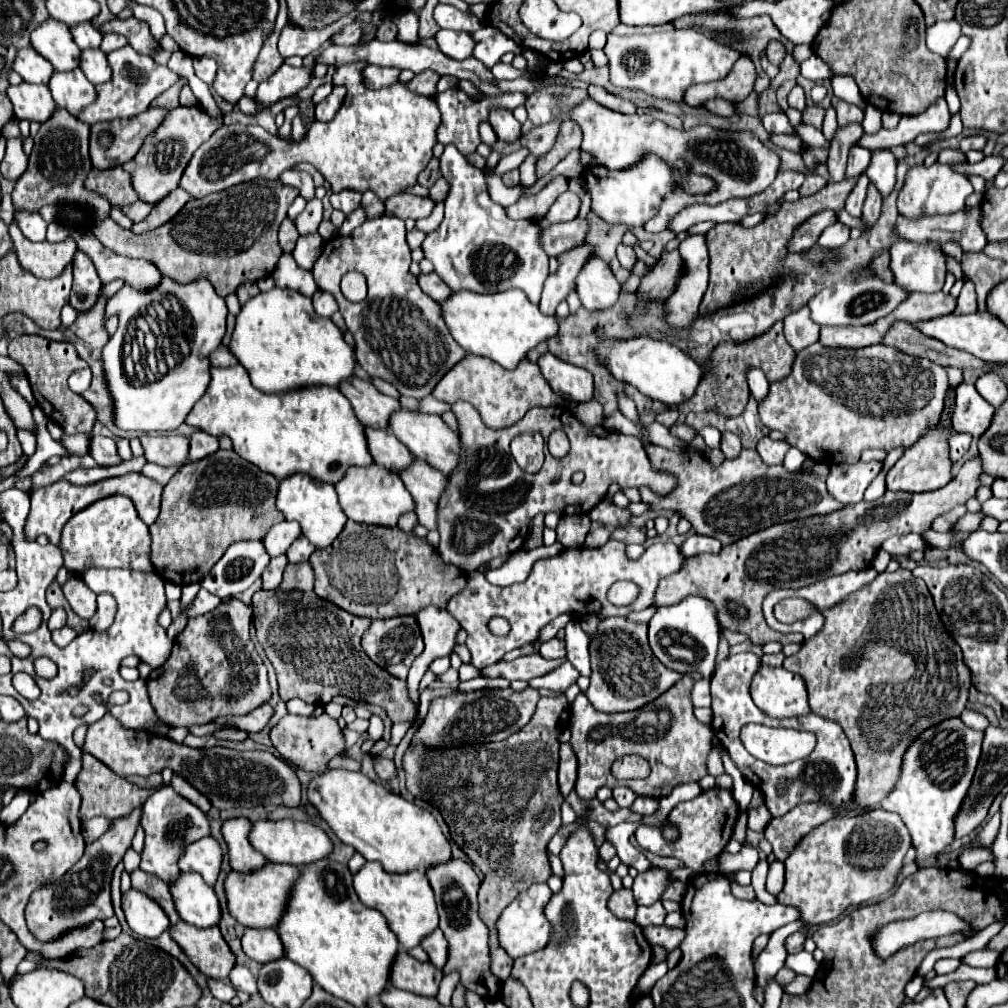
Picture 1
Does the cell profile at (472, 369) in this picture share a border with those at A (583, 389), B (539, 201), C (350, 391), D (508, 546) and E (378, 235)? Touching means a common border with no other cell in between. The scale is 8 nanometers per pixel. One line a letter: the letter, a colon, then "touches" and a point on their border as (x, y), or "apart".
A: touches (548, 382)
B: apart
C: apart
D: touches (504, 426)
E: touches (446, 372)

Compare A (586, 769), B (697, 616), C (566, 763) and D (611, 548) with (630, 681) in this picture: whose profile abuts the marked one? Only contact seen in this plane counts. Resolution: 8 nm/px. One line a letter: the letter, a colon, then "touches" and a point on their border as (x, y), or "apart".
A: touches (628, 710)
B: touches (653, 651)
C: apart
D: touches (613, 615)

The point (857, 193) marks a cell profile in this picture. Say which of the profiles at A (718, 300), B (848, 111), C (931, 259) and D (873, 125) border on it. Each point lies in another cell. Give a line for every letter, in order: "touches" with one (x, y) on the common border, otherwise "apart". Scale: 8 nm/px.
A: touches (849, 193)
B: apart
C: apart
D: apart

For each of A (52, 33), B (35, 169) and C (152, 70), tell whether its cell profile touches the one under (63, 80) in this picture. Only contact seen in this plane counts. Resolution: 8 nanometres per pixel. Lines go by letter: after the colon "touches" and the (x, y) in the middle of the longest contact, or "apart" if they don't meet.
A: touches (66, 70)
B: touches (67, 110)
C: touches (89, 103)

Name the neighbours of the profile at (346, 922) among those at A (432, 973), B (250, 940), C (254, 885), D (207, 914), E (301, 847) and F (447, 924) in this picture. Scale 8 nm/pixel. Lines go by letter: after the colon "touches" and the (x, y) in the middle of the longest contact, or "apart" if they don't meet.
A: touches (391, 966)
B: touches (280, 940)
C: touches (287, 898)
D: apart
E: touches (314, 862)
F: apart

